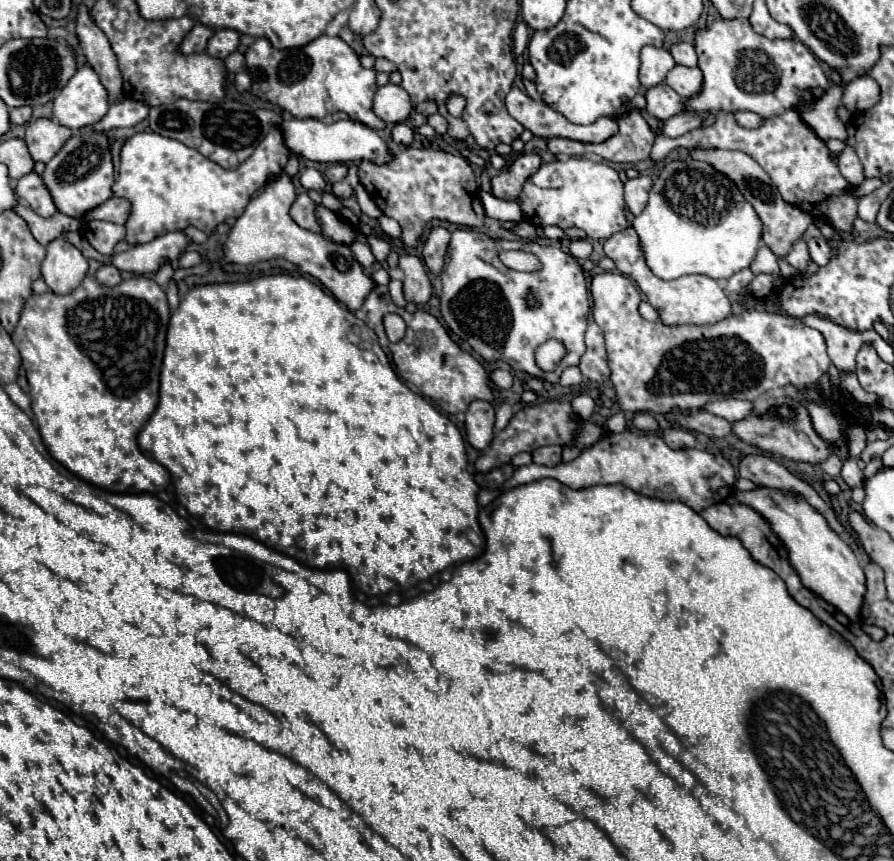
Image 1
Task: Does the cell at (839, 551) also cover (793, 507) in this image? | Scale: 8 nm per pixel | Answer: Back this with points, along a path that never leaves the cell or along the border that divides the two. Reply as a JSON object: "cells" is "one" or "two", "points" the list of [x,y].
{"cells":"one","points":[[813,532]]}

